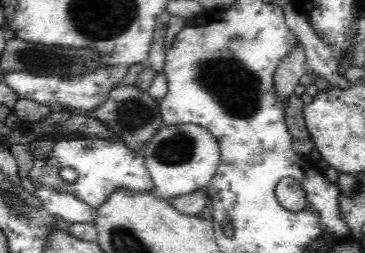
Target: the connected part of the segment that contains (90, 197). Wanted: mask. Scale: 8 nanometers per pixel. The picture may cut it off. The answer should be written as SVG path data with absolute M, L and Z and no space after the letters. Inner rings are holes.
M67 132L58 134L53 144L51 154L33 158L33 168L28 172L29 180L42 184L42 186L72 192L77 199L83 201L85 205L93 206L97 210L103 205L109 196L122 188L126 192L151 192L154 184L151 175L147 172L144 163L144 155L141 152L130 150L121 141L99 139L95 136L84 136L77 134L73 140L67 140ZM61 166L71 167L78 174L78 184L65 185L61 177L57 175Z

